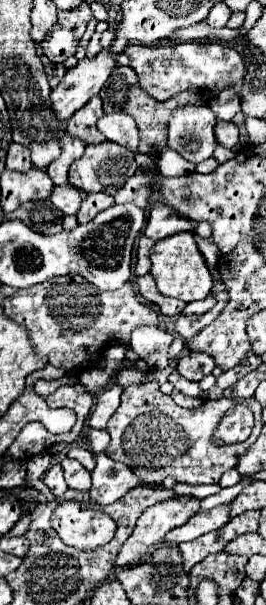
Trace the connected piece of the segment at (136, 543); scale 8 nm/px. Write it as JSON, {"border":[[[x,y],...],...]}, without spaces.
{"border":[[[182,495],[182,497],[170,499],[170,501],[158,503],[154,507],[148,507],[140,515],[140,519],[134,527],[134,533],[128,537],[122,551],[118,553],[116,571],[122,567],[138,565],[142,561],[142,557],[146,553],[150,553],[154,549],[154,545],[160,543],[160,539],[168,531],[184,525],[198,511],[200,511],[200,499],[196,499],[192,495]]]}

